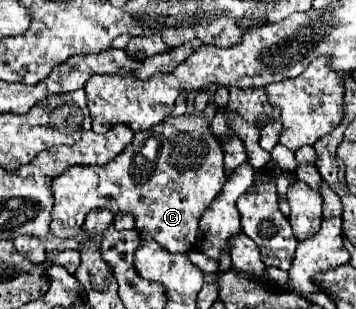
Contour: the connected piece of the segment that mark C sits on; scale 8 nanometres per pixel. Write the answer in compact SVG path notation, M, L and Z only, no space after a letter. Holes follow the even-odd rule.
M182 114L182 116L170 116L162 120L158 126L154 126L148 132L138 132L132 140L132 144L122 150L112 162L104 166L70 166L52 182L54 192L54 210L52 210L52 222L50 232L58 238L74 238L84 224L84 218L90 210L110 210L112 214L128 212L134 216L136 230L150 234L154 242L158 242L164 250L170 252L188 252L194 248L196 232L198 232L198 220L204 214L206 206L218 196L222 186L226 184L224 176L224 162L222 162L222 150L216 146L216 138L212 134L212 126L206 114ZM156 136L158 138L158 156L154 160L146 160L140 150L144 142Z

